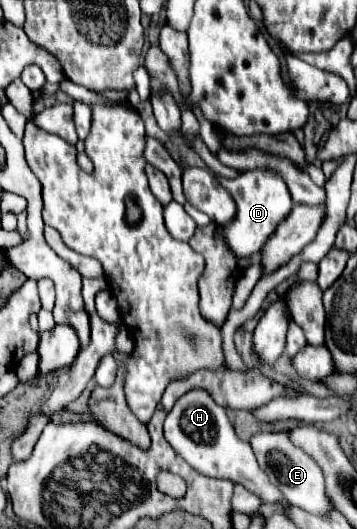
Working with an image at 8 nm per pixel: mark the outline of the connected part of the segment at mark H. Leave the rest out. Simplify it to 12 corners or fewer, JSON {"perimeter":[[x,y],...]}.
{"perimeter":[[202,388],[176,400],[164,438],[200,474],[288,504]]}

